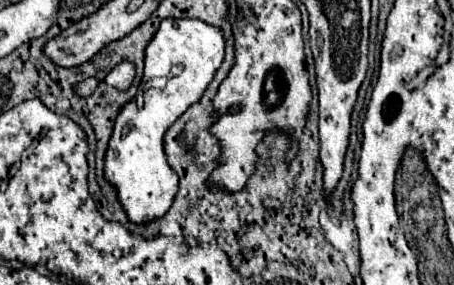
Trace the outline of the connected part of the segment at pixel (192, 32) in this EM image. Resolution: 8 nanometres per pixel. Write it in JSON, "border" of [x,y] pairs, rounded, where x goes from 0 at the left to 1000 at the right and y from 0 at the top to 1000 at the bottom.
{"border":[[[366,67],[348,95],[348,116],[322,165],[322,263],[370,263],[379,228],[401,228],[396,291],[366,298],[361,312],[326,312],[317,326],[317,368],[304,375],[286,354],[269,375],[256,418],[242,516],[233,530],[233,628],[256,656],[260,698],[273,719],[286,775],[317,782],[357,761],[392,670],[392,614],[366,579],[357,523],[366,453],[432,361],[454,305],[467,291],[476,249],[493,214],[493,109],[458,88],[441,67]]]}

